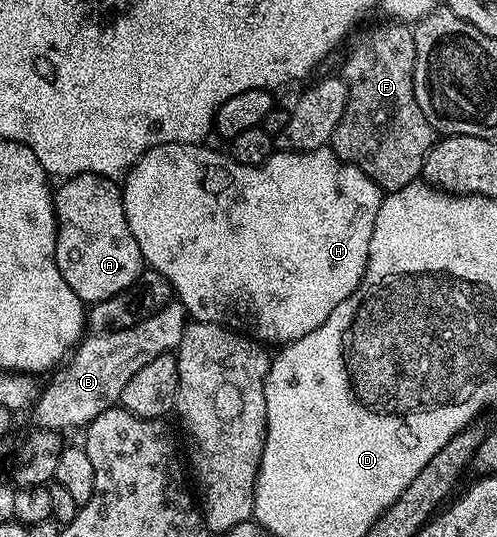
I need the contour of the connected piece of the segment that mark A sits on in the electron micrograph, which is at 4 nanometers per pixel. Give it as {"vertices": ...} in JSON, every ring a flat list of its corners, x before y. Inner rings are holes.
{"vertices":[[77,174,73,178,64,179,56,187,53,196,53,208,57,216,57,243,53,259,57,261,63,280,79,296,82,303,102,302,136,282,143,269,143,259,139,252,139,244,135,244,135,236,131,236,131,228,125,215,125,195,122,187,112,178,104,178,98,174]]}

